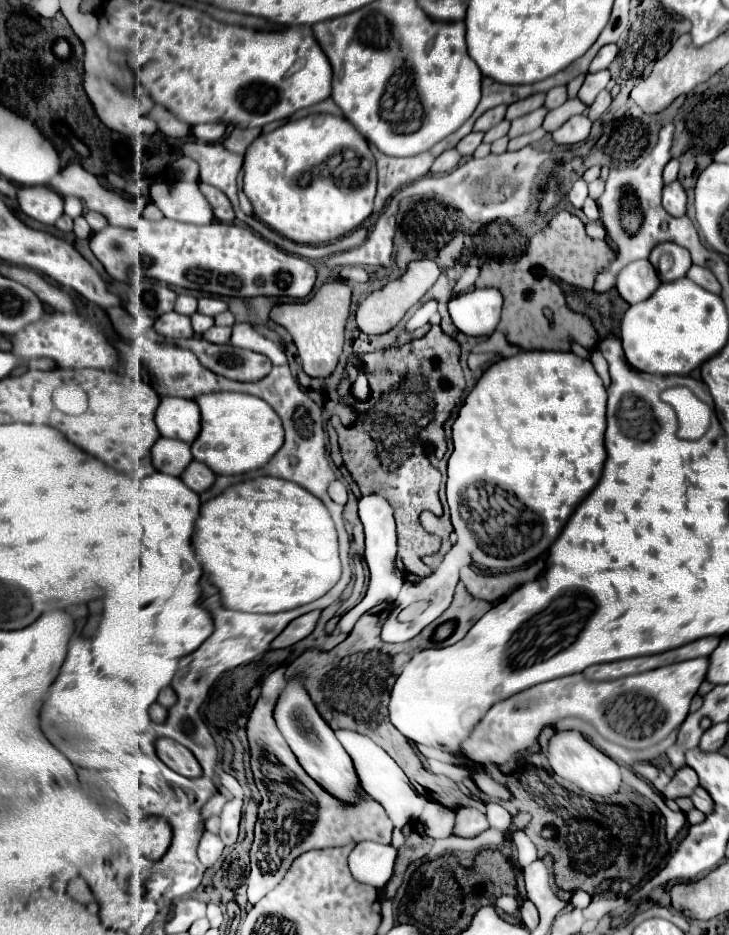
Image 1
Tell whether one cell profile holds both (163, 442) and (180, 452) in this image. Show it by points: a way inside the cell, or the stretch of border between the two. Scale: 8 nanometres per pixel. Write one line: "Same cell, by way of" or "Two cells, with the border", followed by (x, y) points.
Same cell, by way of (172, 450)

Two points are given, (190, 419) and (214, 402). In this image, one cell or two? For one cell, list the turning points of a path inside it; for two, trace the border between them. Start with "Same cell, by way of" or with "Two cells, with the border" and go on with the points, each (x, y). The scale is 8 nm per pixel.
Two cells, with the border (190, 444), (194, 442), (194, 439), (196, 439), (201, 429), (200, 408), (198, 407), (198, 405), (196, 405), (196, 402), (194, 400)

